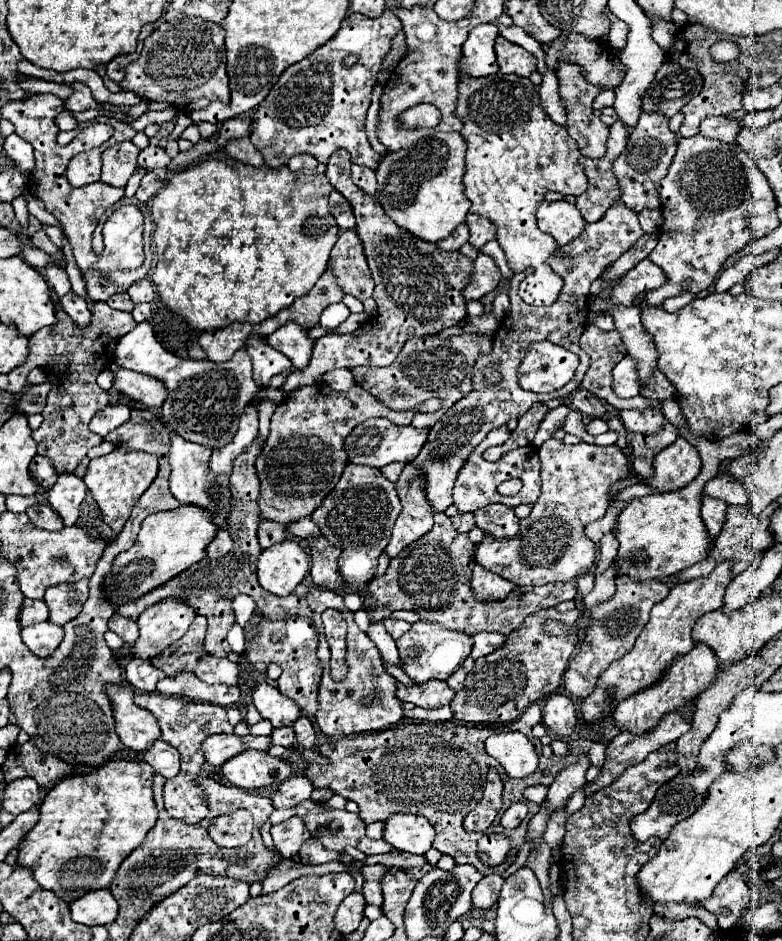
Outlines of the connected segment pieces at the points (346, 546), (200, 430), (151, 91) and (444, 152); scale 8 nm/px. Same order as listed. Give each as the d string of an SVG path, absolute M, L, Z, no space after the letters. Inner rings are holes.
M348 462L334 492L330 492L322 506L312 514L312 520L318 524L326 540L342 548L342 556L338 560L340 574L346 586L356 590L356 594L362 594L368 582L376 576L378 556L386 550L390 542L392 526L400 510L402 506L394 484L386 480L380 470Z
M140 322L132 332L120 338L114 352L114 362L122 368L160 378L170 390L160 410L162 418L184 440L208 446L212 450L222 448L222 444L230 444L234 432L238 430L238 418L242 416L246 404L250 404L258 394L258 388L252 380L252 362L246 352L246 344L222 364L214 364L210 360L178 358L156 340L148 322Z
M182 18L158 24L144 40L142 56L126 68L120 86L148 102L168 102L170 106L176 106L176 110L188 114L214 100L228 102L230 90L226 76L224 28L202 18Z
M434 132L414 148L404 148L402 152L388 152L378 170L378 192L386 214L404 230L426 242L438 242L452 234L452 230L464 222L470 200L464 194L464 154L466 140L460 132Z

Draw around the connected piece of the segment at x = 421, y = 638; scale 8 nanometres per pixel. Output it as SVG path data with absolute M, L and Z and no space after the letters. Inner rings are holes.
M416 622L412 628L396 640L400 660L402 660L402 670L414 684L424 684L426 680L448 680L460 664L468 658L470 648L472 648L472 636L466 632L456 632L442 628L440 624L434 622Z

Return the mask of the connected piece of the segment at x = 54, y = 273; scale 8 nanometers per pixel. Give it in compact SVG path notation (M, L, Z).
M54 264L46 266L46 268L44 268L44 278L48 280L50 288L54 290L54 294L56 294L58 298L62 298L64 294L68 294L71 290L71 284L68 282L68 274L66 274L66 270L60 268L60 266L54 266Z

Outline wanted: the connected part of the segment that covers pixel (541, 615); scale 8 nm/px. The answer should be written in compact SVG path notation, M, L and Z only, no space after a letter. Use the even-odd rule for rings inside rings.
M548 608L528 616L520 628L508 634L508 642L502 648L476 660L466 678L466 688L456 692L450 704L454 718L468 724L508 724L520 718L530 704L554 694L568 668L570 656L576 650L578 636L550 636L544 630L544 620L558 620L564 626L574 626L580 614L578 608L564 614L556 608Z

